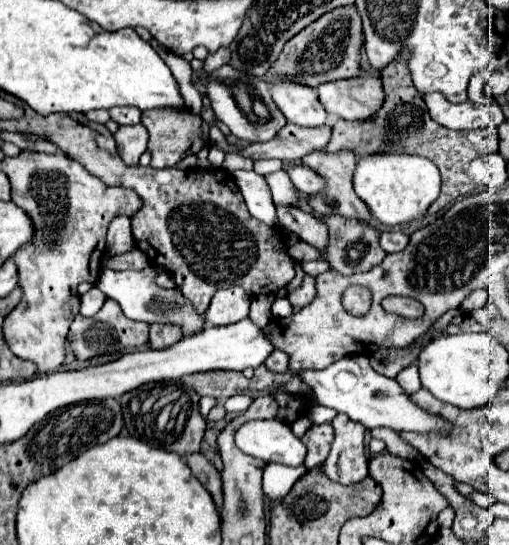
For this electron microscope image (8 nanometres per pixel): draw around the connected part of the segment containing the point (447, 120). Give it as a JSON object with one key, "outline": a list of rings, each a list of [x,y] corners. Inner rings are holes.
{"outline":[[[427,92],[423,94],[423,100],[427,102],[431,116],[451,128],[451,130],[473,130],[473,128],[483,128],[483,112],[489,112],[493,108],[481,108],[471,102],[455,104],[443,98],[439,92]]]}

